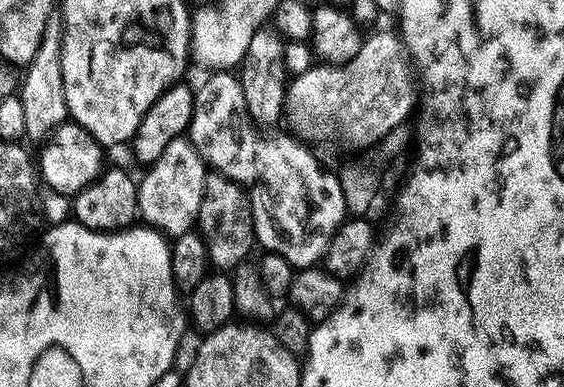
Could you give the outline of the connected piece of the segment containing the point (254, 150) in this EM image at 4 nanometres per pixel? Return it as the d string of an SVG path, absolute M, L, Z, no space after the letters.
M214 71L209 76L202 86L194 89L194 110L188 130L190 144L213 172L248 190L250 209L254 212L254 239L259 246L263 245L266 253L282 256L298 271L317 266L325 258L336 231L348 217L339 174L322 169L321 163L302 146L305 144L297 136L272 133L276 131L262 134L263 130L249 115L243 88L233 72Z

